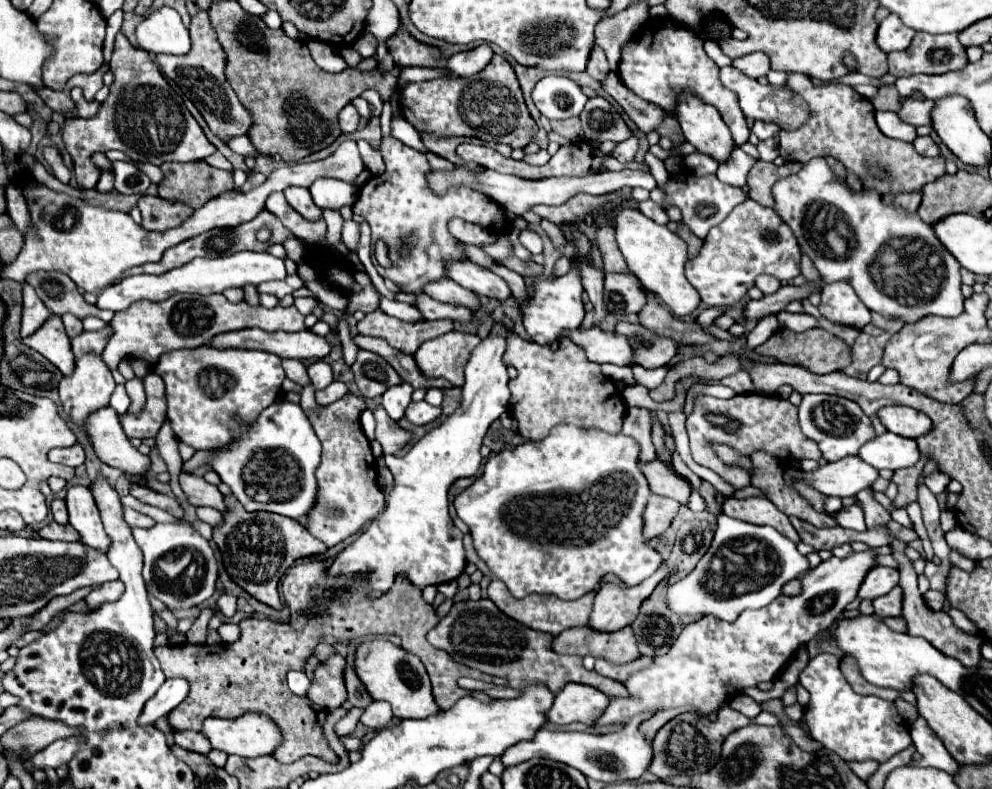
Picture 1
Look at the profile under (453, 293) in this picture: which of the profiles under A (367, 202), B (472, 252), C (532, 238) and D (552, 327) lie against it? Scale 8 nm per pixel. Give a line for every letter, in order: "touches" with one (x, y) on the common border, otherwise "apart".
A: touches (432, 281)
B: apart
C: apart
D: apart

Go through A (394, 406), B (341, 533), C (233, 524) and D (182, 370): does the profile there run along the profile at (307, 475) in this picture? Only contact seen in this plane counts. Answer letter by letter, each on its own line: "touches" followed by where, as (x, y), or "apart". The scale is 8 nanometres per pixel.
A: apart
B: touches (319, 461)
C: touches (261, 510)
D: touches (246, 425)

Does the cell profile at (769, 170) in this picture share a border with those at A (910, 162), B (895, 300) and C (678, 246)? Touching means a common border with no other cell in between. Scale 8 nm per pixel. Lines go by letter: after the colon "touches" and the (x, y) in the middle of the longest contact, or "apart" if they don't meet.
A: touches (794, 161)
B: touches (779, 180)
C: apart

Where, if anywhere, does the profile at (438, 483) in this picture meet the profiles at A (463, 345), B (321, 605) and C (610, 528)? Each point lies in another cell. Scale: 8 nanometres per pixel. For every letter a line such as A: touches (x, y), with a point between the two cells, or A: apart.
A: touches (467, 362)
B: touches (393, 582)
C: touches (480, 471)

